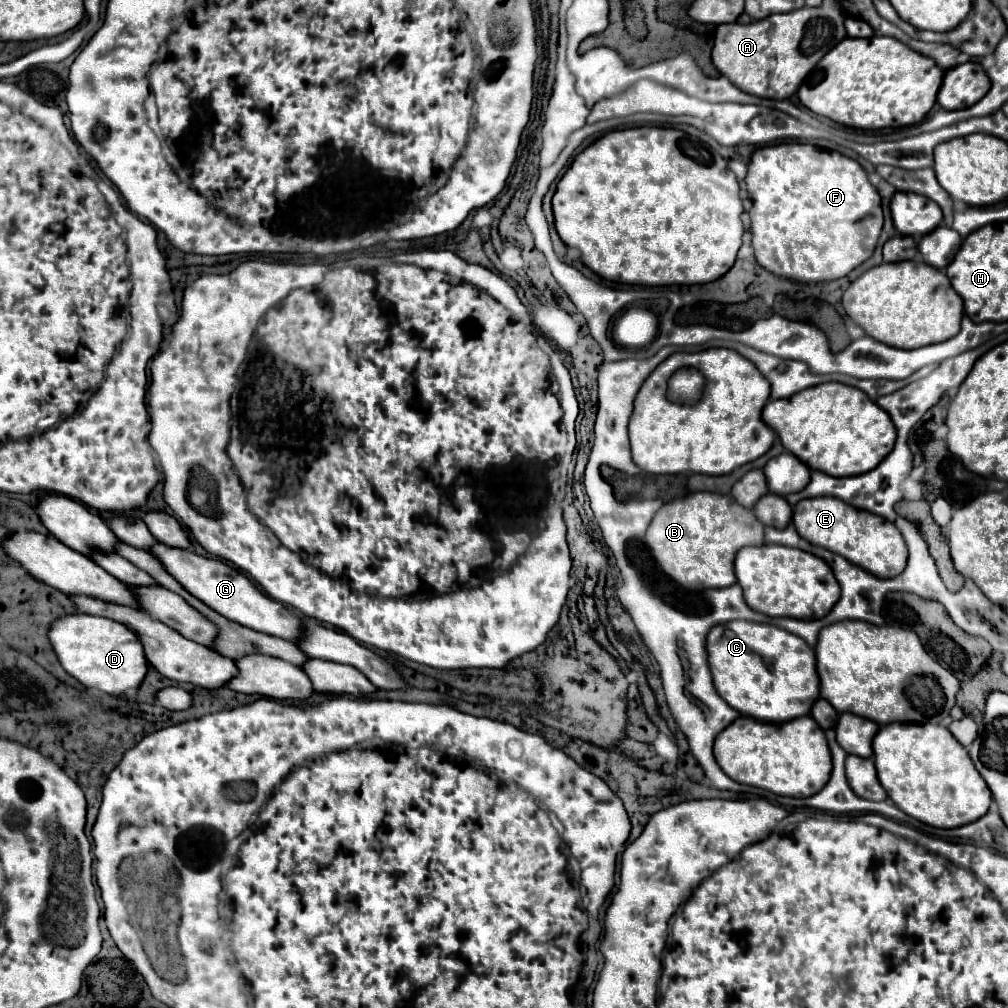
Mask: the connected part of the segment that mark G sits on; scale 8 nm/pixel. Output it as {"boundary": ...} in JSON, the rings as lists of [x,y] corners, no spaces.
{"boundary":[[[156,544],[152,548],[152,554],[166,566],[170,574],[174,574],[182,582],[182,586],[186,586],[190,594],[198,596],[204,604],[210,604],[210,608],[214,608],[216,612],[222,612],[222,616],[226,616],[228,620],[246,624],[248,628],[254,628],[258,632],[266,632],[270,636],[278,636],[290,642],[298,642],[302,638],[304,624],[296,614],[292,614],[282,602],[276,602],[266,594],[262,594],[250,578],[240,574],[236,568],[224,564],[222,560],[198,556],[190,550],[170,548],[164,544]]]}

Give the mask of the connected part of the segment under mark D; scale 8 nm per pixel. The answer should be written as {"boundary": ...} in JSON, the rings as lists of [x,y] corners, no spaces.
{"boundary":[[[90,614],[64,616],[50,626],[48,636],[66,672],[86,688],[98,688],[112,696],[120,696],[130,688],[140,688],[148,672],[148,660],[138,636],[124,624],[110,618]]]}

